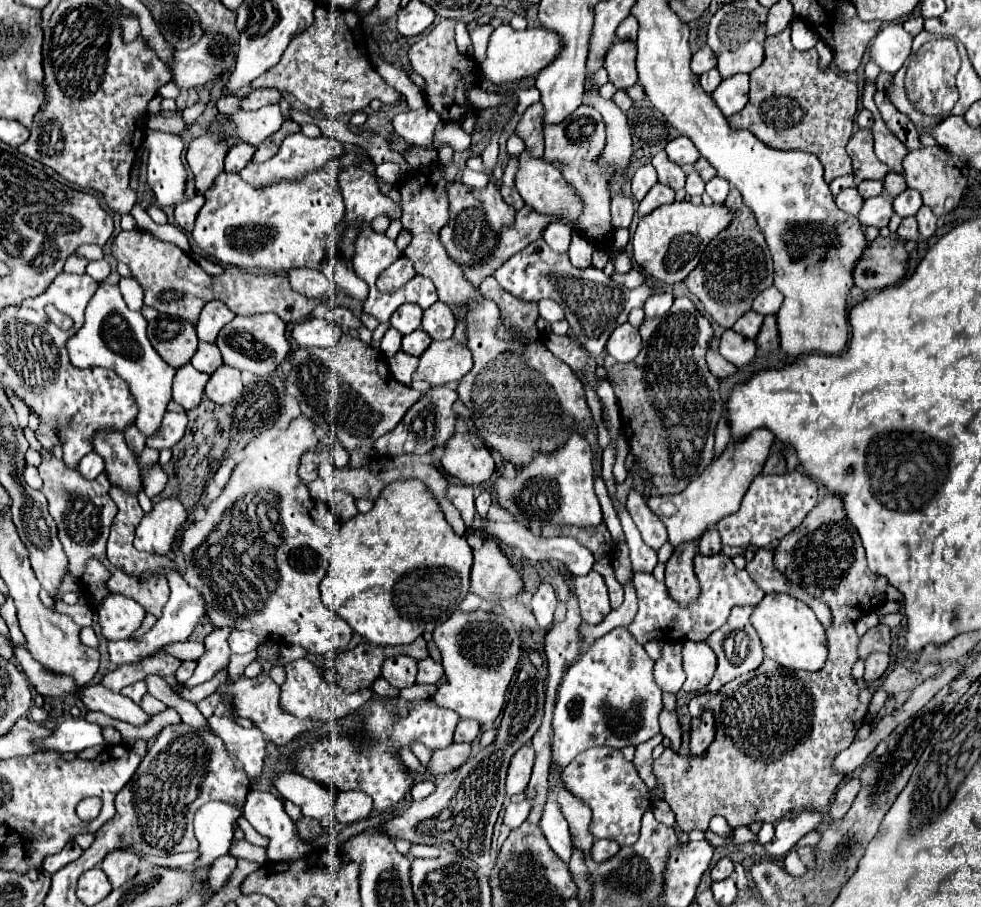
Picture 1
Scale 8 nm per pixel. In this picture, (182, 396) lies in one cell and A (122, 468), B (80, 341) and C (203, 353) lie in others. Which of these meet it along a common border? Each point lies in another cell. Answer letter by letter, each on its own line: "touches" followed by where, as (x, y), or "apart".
A: apart
B: touches (172, 385)
C: touches (198, 369)

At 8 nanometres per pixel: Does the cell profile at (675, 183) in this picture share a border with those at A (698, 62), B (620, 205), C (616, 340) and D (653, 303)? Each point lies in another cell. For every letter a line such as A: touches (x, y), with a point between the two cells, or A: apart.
A: apart
B: apart
C: apart
D: apart

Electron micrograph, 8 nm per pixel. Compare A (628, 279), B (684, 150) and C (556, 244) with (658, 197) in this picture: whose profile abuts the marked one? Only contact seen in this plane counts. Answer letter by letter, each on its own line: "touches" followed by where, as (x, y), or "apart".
A: apart
B: apart
C: apart

